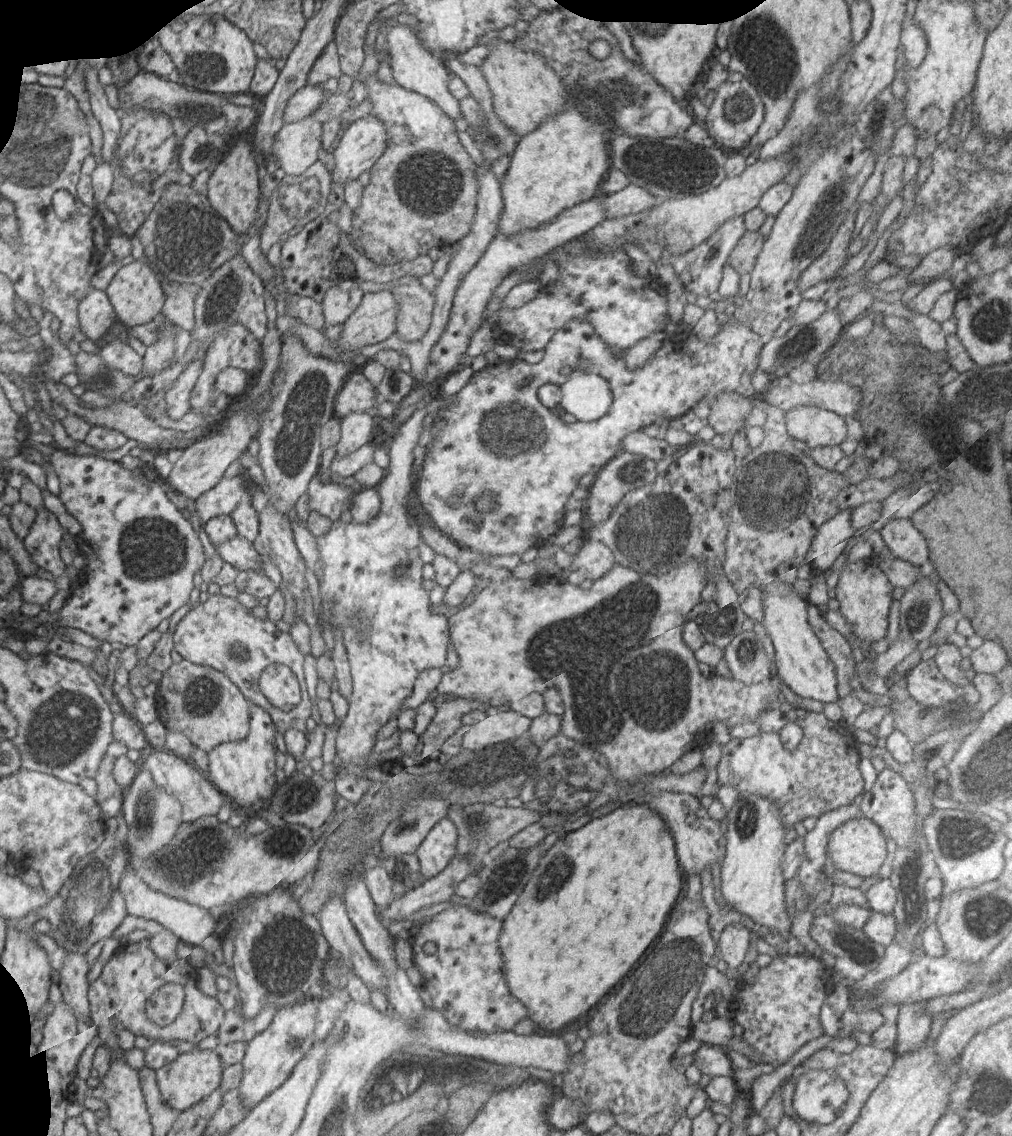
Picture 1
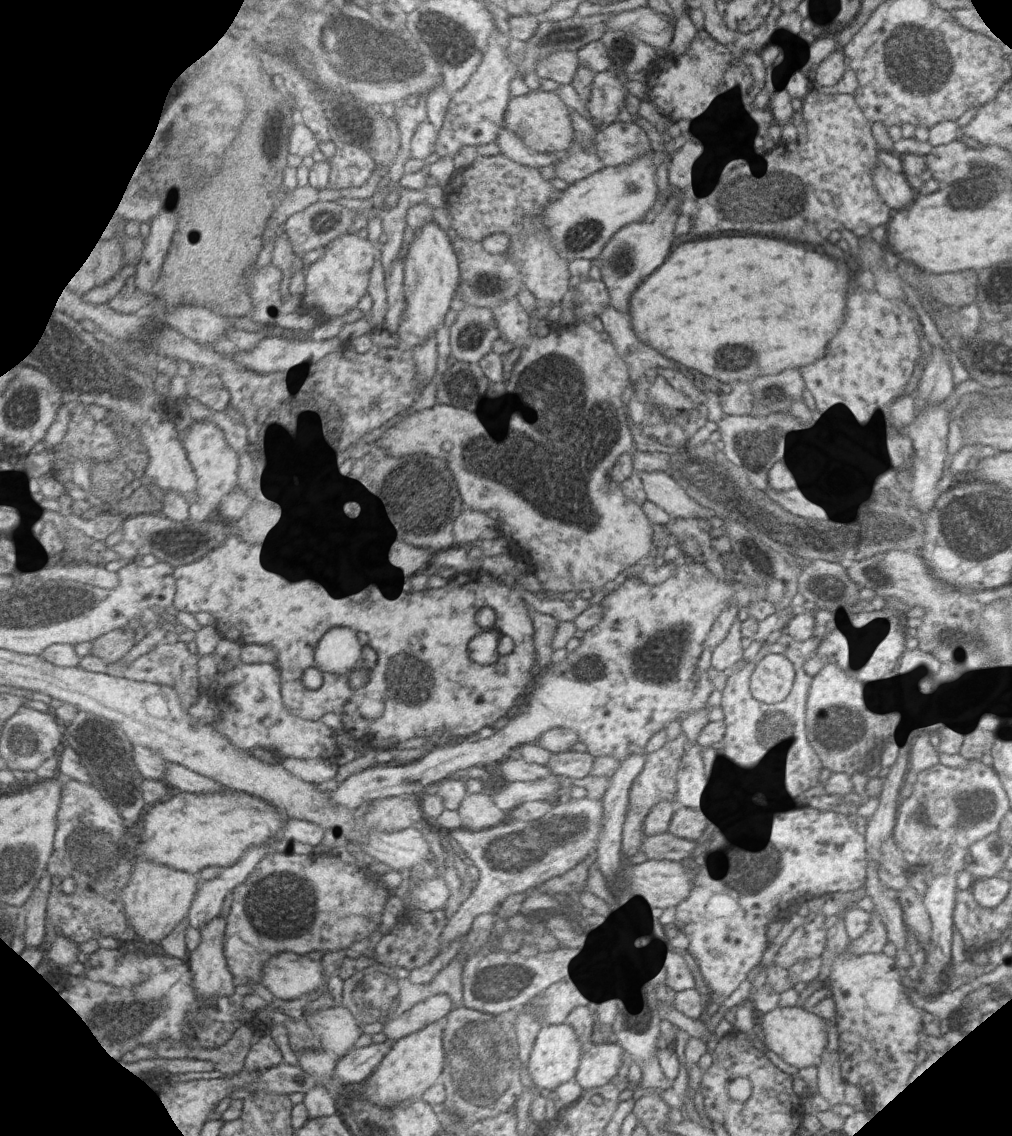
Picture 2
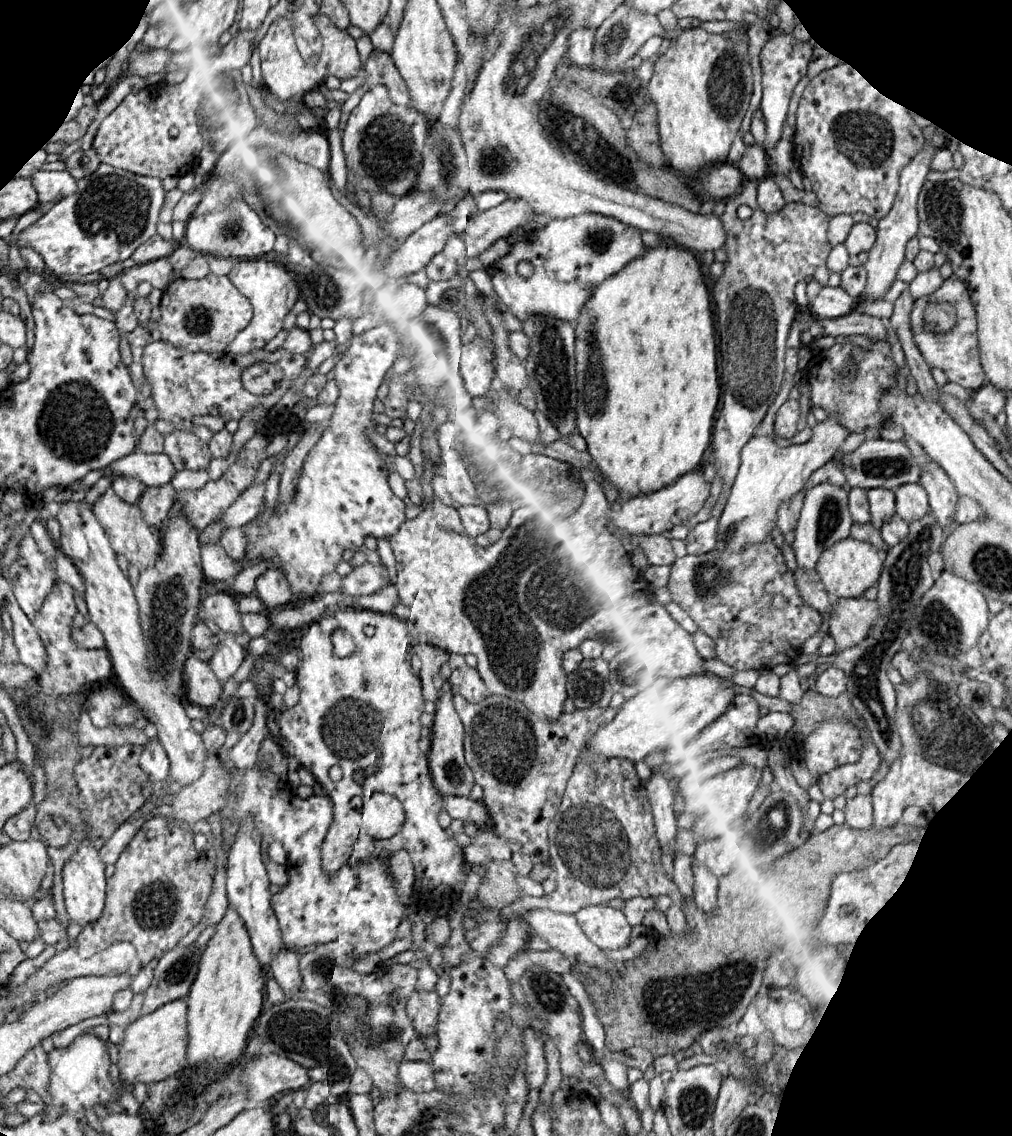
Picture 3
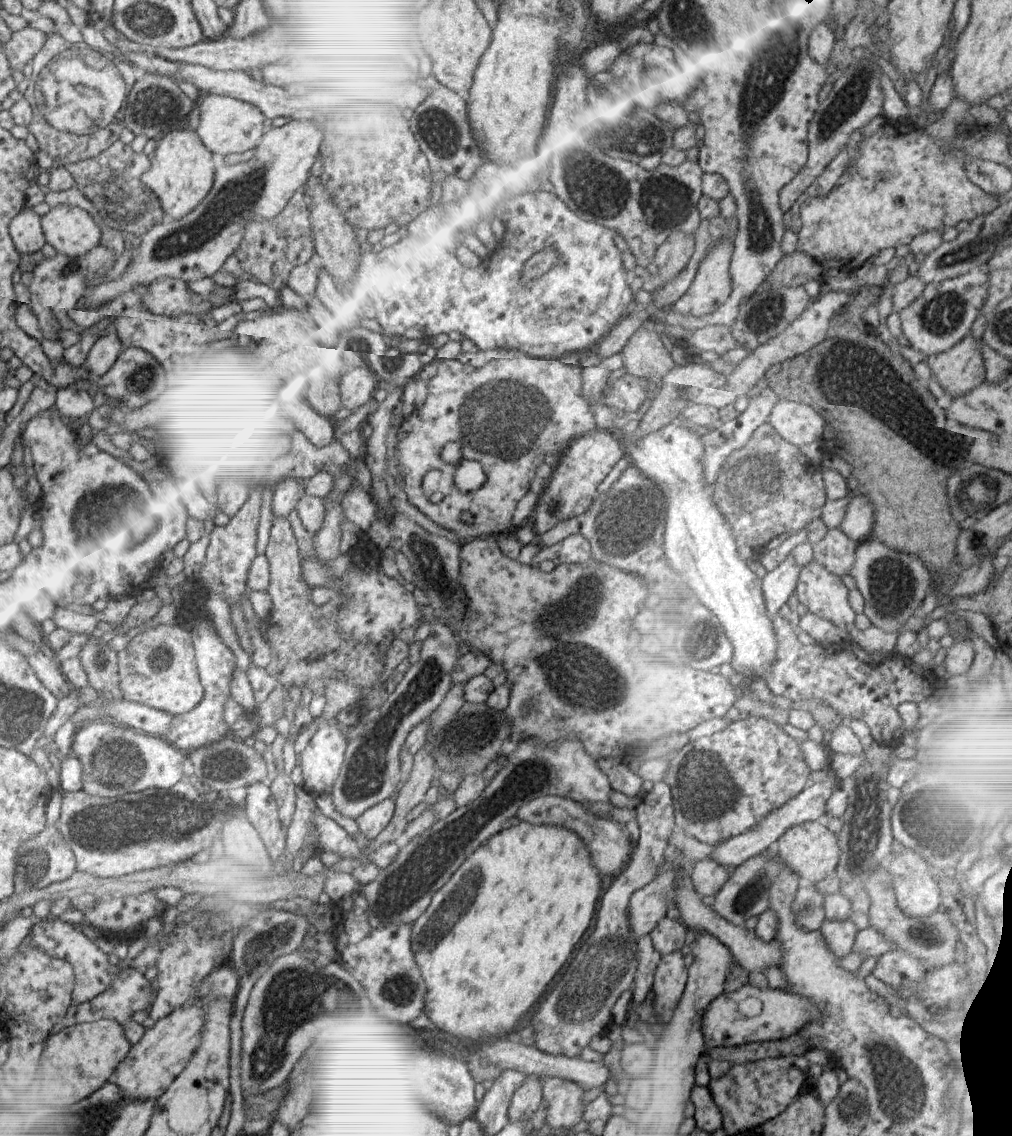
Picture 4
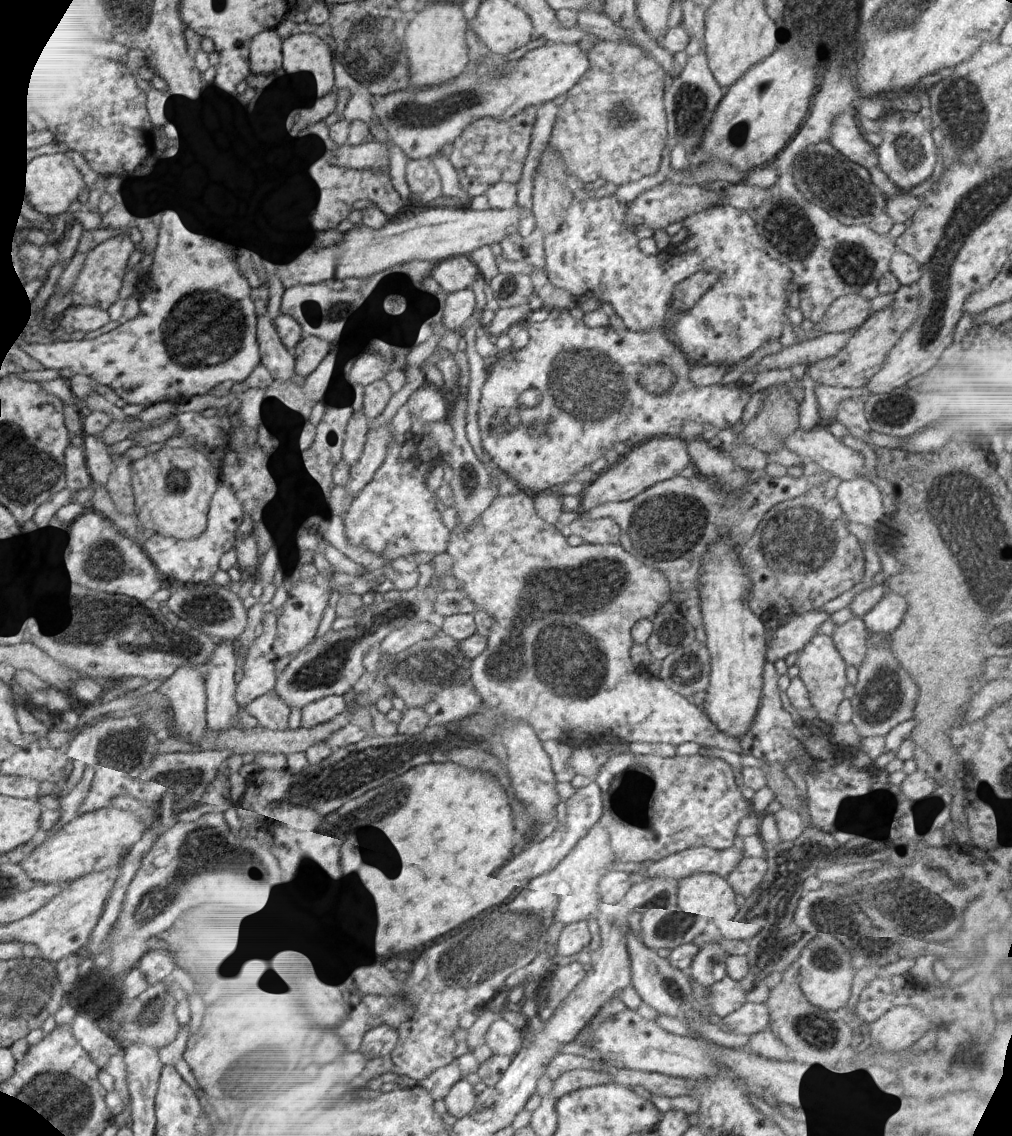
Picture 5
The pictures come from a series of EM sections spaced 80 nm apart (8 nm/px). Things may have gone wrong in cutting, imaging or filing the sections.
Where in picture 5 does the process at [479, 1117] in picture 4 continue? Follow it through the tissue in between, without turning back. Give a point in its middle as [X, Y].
[448, 979]

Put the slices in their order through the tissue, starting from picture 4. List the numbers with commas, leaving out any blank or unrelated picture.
4, 5, 3, 1, 2

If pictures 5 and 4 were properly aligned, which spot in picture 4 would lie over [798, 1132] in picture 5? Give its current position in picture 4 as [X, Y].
[947, 1033]

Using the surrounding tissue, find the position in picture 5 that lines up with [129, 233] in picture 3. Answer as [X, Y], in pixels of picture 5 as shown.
[50, 461]

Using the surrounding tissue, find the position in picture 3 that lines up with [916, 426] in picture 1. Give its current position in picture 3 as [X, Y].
[689, 988]

